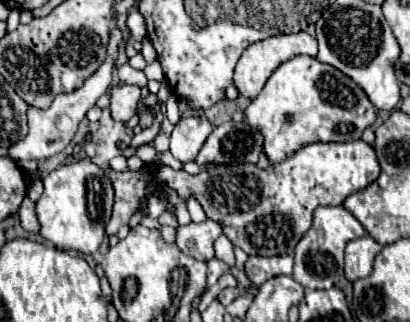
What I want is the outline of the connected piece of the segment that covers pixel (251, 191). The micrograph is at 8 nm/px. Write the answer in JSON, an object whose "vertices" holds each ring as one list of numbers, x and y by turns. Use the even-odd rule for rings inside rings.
{"vertices":[[362,139,350,141,350,143,312,143,312,145,296,151,296,155,290,155,284,163,270,165,268,169,258,169,256,165,250,165,250,163,236,165,236,167,202,167,202,171,194,177,188,175,186,171,174,171,166,165,160,167,158,171,148,167,148,165,140,171,126,169,124,173,116,173,116,171,110,169,108,177,112,179,116,201,114,201,112,219,106,225,106,233,116,235,122,225,128,225,130,217,136,211,138,201,142,197,146,197,146,183,148,181,156,181,156,183,166,181,182,197,190,197,190,193,196,195,200,205,204,207,206,215,210,219,214,219,216,223,220,223,224,235,232,241,232,245,238,245,248,255,266,255,266,257,270,257,270,255,294,255,294,247,312,227,312,213,314,213,316,207,320,207,320,205,342,205,348,195,358,193,360,189,368,187,370,183,374,183,378,179,378,175,380,175,380,163,378,163,376,151,368,143,364,143]]}

